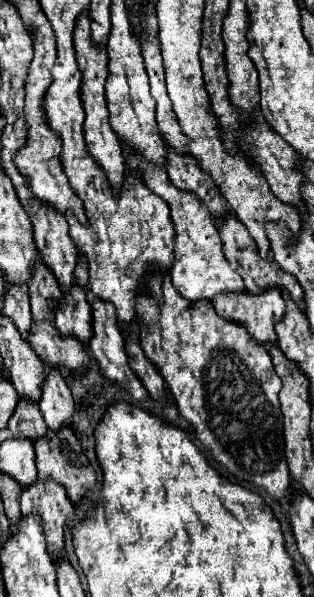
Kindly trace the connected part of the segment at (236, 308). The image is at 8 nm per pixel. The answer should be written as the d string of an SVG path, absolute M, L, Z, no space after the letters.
M269 288L261 294L243 292L219 292L211 300L215 312L223 318L231 318L243 324L249 334L265 342L277 342L275 322L283 318L285 302L279 288Z

